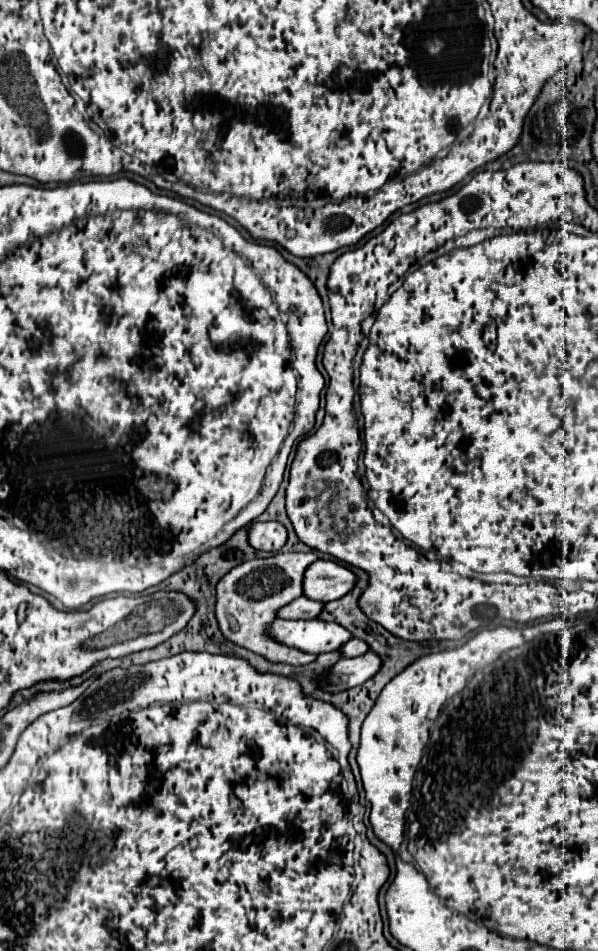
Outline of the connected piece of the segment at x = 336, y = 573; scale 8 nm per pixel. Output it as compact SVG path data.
M318 559L304 573L306 597L320 603L328 603L344 597L354 587L354 583L356 583L356 575L344 565L330 559Z

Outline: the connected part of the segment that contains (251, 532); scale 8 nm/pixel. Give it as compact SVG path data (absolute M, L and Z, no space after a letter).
M254 521L248 527L248 543L258 551L278 553L280 547L286 543L286 529L278 521Z

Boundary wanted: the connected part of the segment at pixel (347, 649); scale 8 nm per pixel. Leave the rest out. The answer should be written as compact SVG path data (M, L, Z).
M350 639L348 643L344 643L344 647L340 647L340 655L344 657L358 657L364 655L368 651L368 645L362 643L360 639Z

